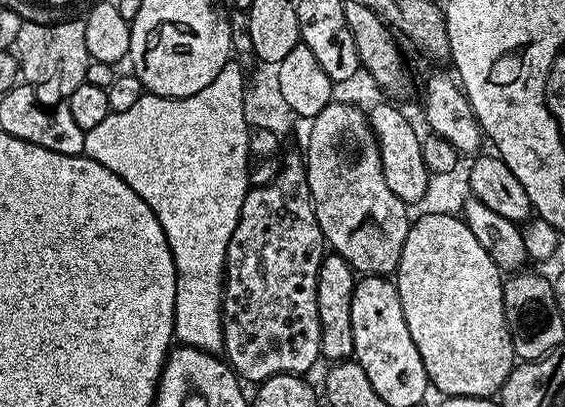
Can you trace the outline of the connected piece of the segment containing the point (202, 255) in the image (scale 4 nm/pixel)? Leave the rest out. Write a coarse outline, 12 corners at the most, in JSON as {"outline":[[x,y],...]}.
{"outline":[[248,76],[110,111],[84,155],[156,214],[174,340],[223,351]]}

